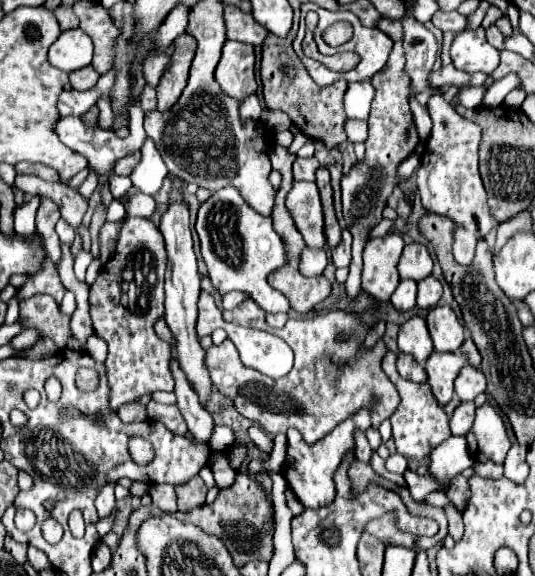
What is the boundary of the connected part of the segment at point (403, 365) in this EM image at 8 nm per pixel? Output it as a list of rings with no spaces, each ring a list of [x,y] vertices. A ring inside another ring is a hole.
[[[399,354],[399,358],[397,358],[397,370],[407,380],[413,380],[413,382],[425,382],[427,380],[425,368],[419,366],[419,362],[413,360],[413,356]]]

